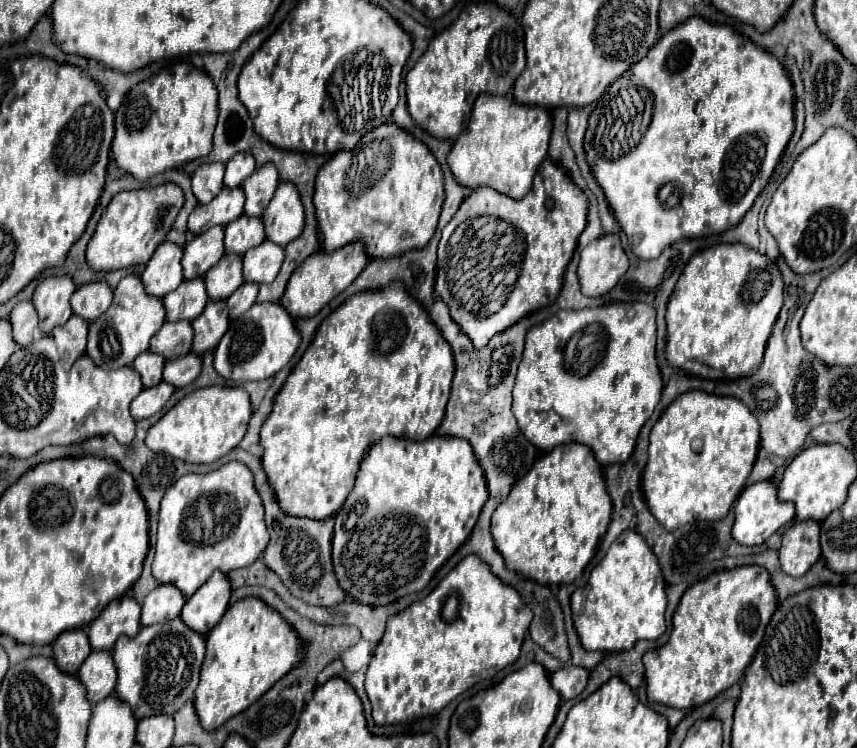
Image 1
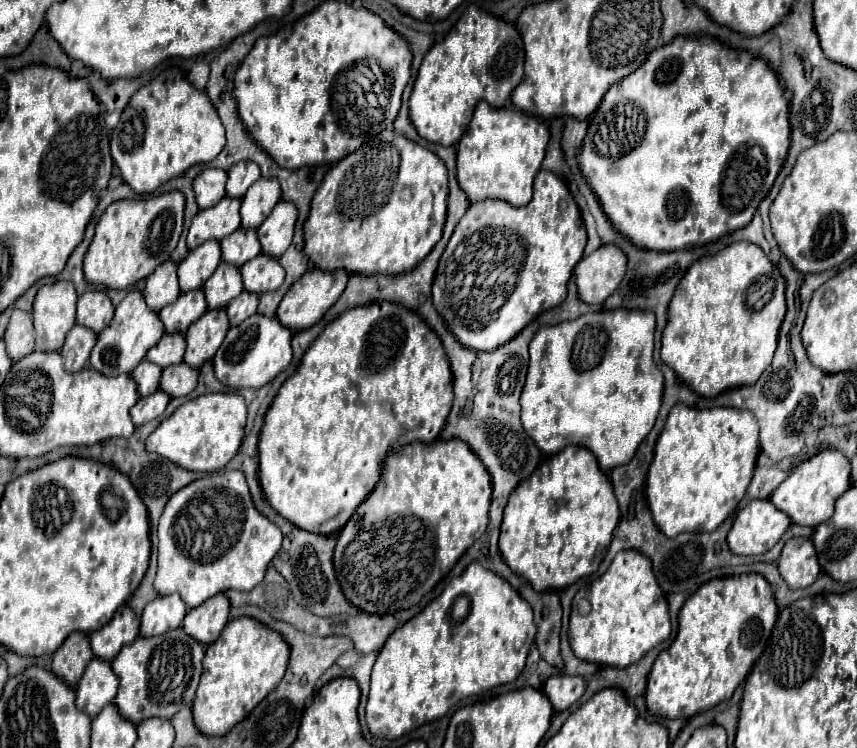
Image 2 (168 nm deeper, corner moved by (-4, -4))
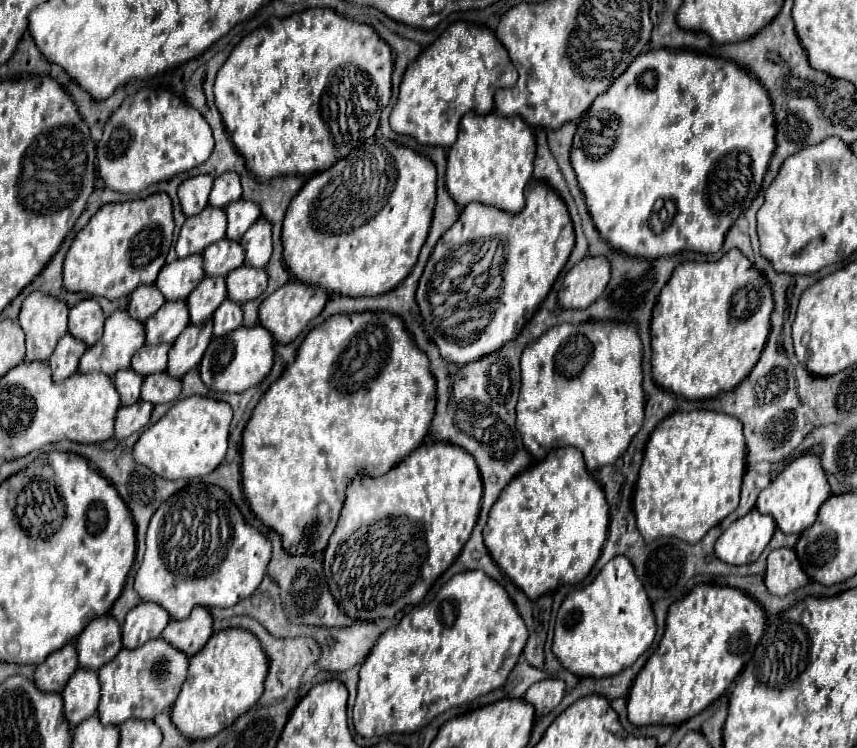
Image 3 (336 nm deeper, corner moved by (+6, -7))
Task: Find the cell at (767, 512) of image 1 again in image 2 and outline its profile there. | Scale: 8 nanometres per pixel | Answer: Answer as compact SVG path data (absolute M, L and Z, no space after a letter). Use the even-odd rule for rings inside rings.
M756 499L756 503L748 503L738 511L728 533L730 551L736 555L762 555L780 541L788 525L788 515L768 499Z

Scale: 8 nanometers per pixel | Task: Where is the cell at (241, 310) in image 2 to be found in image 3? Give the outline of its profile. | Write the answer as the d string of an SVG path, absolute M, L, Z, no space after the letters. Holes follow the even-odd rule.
M226 300L218 306L218 310L212 316L214 320L214 336L228 334L230 330L238 328L242 324L242 304L234 300Z

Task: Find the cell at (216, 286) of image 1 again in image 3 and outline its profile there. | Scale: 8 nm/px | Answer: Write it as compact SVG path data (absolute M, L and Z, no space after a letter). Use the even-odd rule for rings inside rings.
M206 276L186 298L190 322L200 324L212 318L214 310L226 300L226 282L218 276Z

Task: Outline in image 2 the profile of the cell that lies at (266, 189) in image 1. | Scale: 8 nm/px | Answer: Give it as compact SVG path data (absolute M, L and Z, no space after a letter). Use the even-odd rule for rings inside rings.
M258 179L242 197L242 225L244 229L256 229L268 217L272 207L280 201L280 185L276 179Z

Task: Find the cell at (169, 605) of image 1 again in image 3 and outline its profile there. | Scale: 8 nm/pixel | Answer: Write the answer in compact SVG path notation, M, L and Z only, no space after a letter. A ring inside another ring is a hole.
M140 602L126 616L122 626L122 644L124 648L138 648L148 640L162 636L164 628L170 622L170 614L154 602Z

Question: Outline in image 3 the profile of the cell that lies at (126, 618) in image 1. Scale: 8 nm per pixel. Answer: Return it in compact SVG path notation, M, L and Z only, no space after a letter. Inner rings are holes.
M110 614L96 618L78 636L76 648L78 648L78 662L82 668L100 670L122 650L120 624Z

